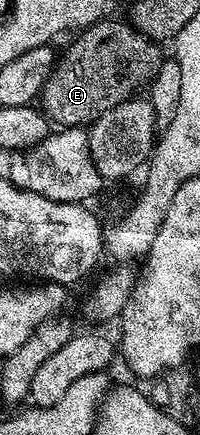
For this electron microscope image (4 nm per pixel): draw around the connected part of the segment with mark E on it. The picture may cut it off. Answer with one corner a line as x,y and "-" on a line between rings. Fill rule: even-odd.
105,17
92,24
91,27
83,28
80,35
62,54
57,58
50,77
44,82
38,96
39,106
53,124
61,128
84,127
97,120
100,115
110,109
114,109
119,103
126,102
137,94
136,91
147,88
152,79
158,73
162,62
160,55
161,44
154,39
147,39
140,31
132,26
131,22
119,23
113,17

